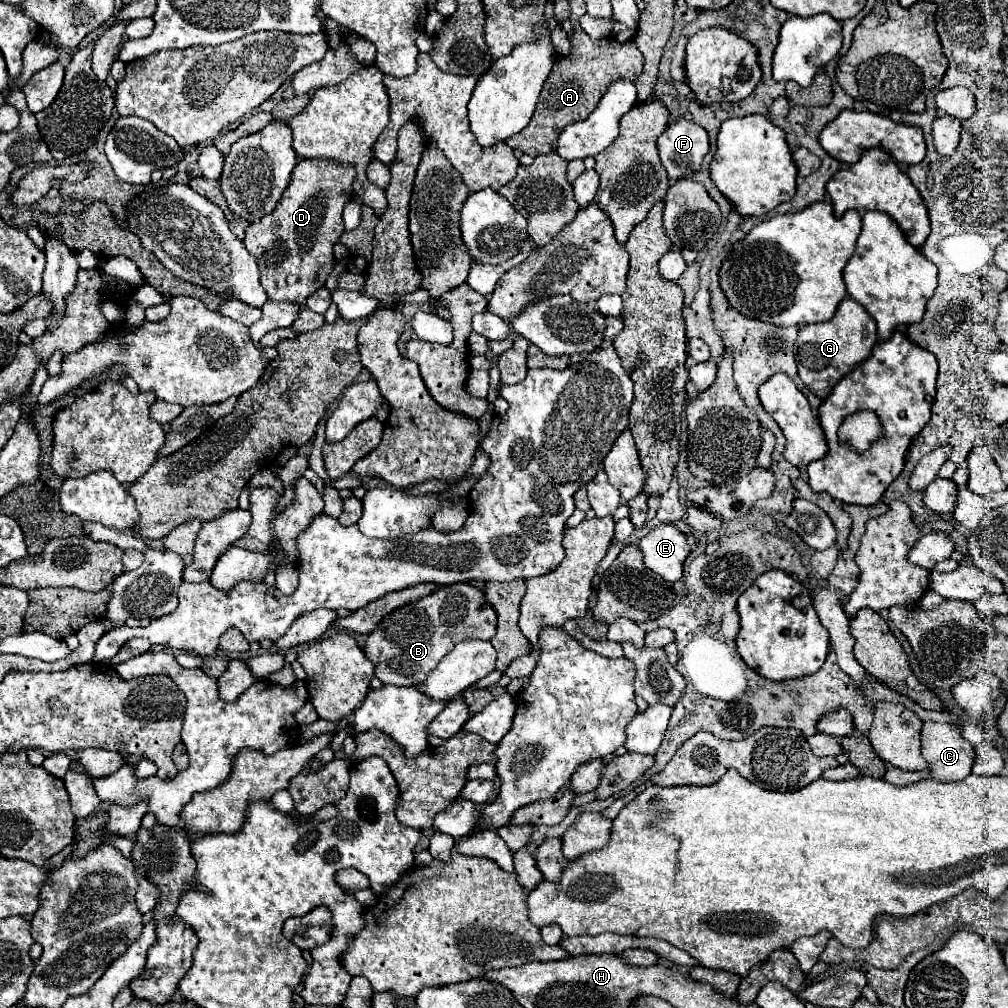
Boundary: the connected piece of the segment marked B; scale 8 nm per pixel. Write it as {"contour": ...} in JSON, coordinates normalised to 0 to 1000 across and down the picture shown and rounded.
{"contour":[[[466,579],[437,581],[433,587],[401,599],[381,611],[375,621],[363,631],[361,649],[373,661],[373,671],[381,679],[415,681],[423,677],[425,669],[435,657],[452,641],[454,633],[486,635],[492,627],[492,609],[482,597],[480,587]]]}

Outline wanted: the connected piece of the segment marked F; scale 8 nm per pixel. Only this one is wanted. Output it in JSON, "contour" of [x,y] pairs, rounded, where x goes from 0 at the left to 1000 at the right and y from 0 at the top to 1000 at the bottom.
{"contour":[[[675,117],[653,137],[653,151],[665,181],[685,177],[694,169],[698,155],[704,151],[702,133],[690,121]]]}

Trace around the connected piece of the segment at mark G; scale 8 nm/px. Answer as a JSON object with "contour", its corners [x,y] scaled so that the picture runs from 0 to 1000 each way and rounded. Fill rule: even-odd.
{"contour":[[[837,296],[825,317],[815,321],[802,321],[794,325],[792,337],[790,337],[792,371],[800,381],[800,385],[817,397],[825,389],[829,379],[837,371],[841,371],[845,363],[851,361],[851,357],[857,357],[863,353],[869,337],[871,337],[869,319],[859,310],[859,306],[845,296]]]}

